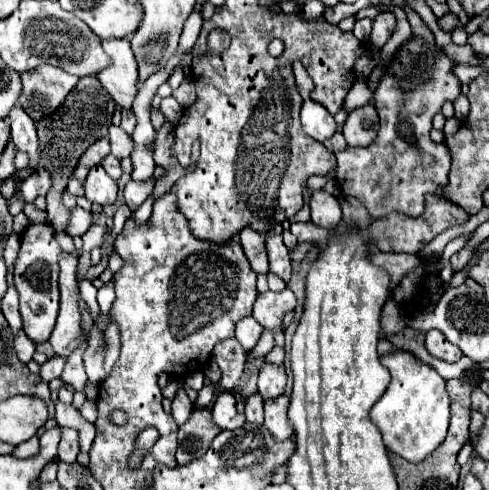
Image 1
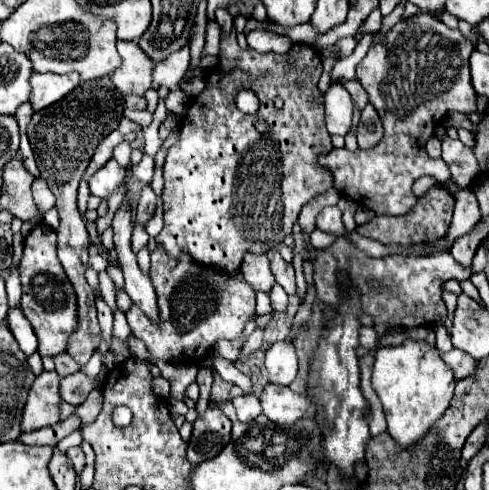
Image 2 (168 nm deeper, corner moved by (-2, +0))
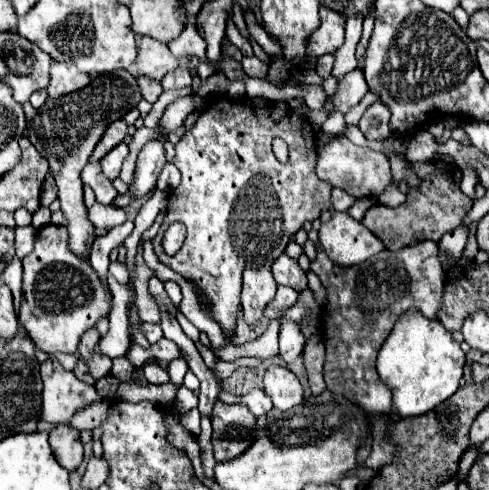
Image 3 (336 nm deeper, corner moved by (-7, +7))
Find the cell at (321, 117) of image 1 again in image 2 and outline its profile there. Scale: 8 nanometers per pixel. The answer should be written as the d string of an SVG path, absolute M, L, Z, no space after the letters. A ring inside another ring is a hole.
M333 83L325 93L325 127L331 135L347 135L353 119L353 101L343 85Z

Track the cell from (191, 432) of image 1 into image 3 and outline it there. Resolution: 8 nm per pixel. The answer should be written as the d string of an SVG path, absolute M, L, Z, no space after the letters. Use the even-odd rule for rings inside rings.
M216 402L212 408L212 446L216 462L230 460L248 448L252 442L252 432L256 418L248 412L248 408L228 406L224 402Z

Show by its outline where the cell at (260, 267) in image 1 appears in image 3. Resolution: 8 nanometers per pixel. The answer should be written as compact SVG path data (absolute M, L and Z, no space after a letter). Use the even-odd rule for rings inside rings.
M270 266L244 270L242 310L248 324L256 324L262 318L262 310L274 298L276 286L278 284L270 272Z

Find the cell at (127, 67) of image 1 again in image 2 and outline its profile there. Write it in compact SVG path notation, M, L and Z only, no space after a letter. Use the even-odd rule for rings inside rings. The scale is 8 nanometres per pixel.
M117 41L117 51L123 59L121 67L111 75L111 81L123 95L137 93L143 95L153 83L153 69L155 63L143 55L137 43L131 41Z

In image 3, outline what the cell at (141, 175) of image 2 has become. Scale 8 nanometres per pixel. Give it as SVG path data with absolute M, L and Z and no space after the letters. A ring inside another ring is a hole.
M166 162L164 168L162 168L162 172L160 172L160 176L158 176L156 188L158 188L158 190L166 190L166 188L172 190L178 182L180 182L180 172L178 172L178 168L176 168L172 162Z

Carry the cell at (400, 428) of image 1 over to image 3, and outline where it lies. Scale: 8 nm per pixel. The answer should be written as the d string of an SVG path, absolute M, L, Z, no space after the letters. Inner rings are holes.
M412 312L412 316L404 316L404 320L396 324L376 360L378 376L390 388L400 418L422 416L448 400L460 386L462 368L464 352L460 344L452 340L450 332L438 320L428 320L420 316L420 312Z

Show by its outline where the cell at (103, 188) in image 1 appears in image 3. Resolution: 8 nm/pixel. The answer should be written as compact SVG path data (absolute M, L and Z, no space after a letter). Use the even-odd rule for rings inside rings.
M118 144L116 148L112 148L112 152L108 152L108 156L104 156L100 160L100 166L102 166L102 172L108 180L114 180L118 178L120 174L120 168L122 168L122 162L124 158L128 156L128 146L126 144Z

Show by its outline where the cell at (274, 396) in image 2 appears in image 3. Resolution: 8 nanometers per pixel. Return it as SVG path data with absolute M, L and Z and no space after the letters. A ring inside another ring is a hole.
M270 366L264 374L264 392L272 398L274 408L292 410L304 402L302 386L296 376L284 366Z

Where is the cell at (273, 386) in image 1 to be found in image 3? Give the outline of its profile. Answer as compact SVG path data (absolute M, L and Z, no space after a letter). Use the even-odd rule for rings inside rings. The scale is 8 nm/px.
M282 320L280 328L280 358L286 364L292 364L304 350L306 338L302 336L300 328L292 320Z

